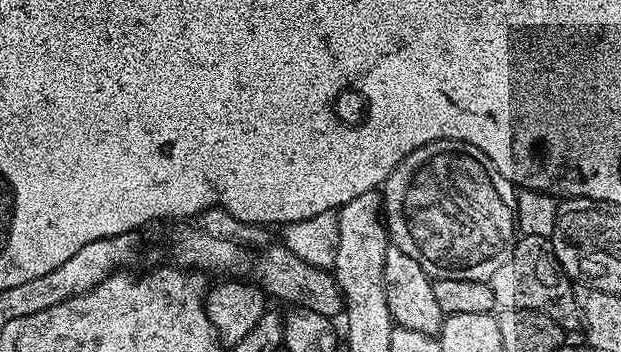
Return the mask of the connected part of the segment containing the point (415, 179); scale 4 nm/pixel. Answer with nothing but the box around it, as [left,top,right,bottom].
[383,141,518,281]

